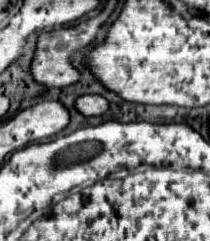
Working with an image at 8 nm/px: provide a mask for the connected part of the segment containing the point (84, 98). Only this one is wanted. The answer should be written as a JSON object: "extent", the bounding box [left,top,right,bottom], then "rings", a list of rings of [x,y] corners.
{"extent":[75,95,109,117],"rings":[[[81,95],[75,99],[75,109],[83,115],[83,117],[95,117],[101,115],[103,111],[107,111],[109,103],[107,99],[103,99],[101,95]]]}

